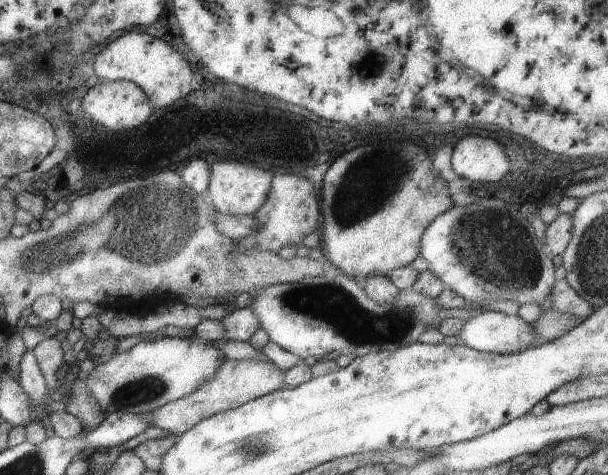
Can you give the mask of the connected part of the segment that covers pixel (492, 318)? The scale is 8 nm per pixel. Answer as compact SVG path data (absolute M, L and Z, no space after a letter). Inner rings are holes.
M486 310L463 322L457 334L462 345L481 352L515 354L541 342L535 329L516 314Z

